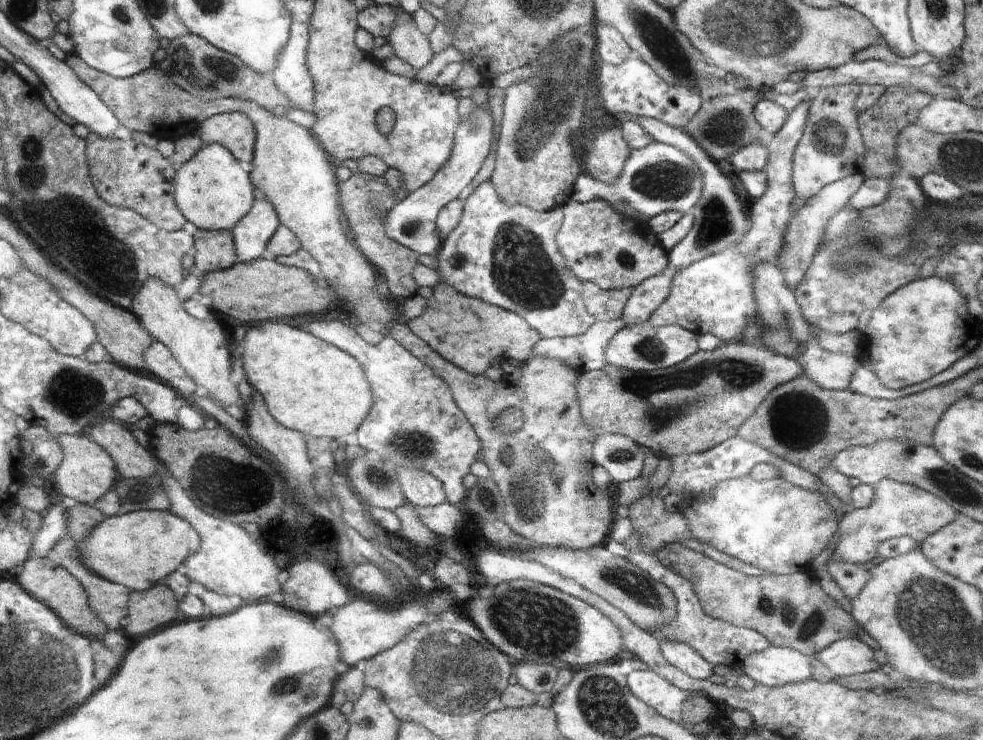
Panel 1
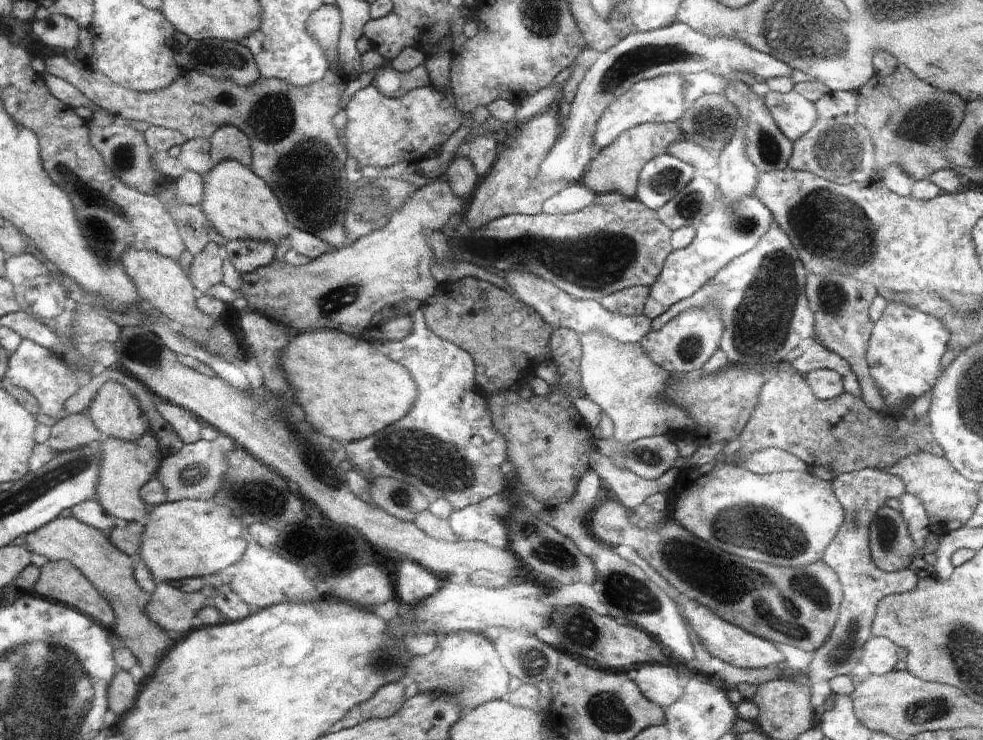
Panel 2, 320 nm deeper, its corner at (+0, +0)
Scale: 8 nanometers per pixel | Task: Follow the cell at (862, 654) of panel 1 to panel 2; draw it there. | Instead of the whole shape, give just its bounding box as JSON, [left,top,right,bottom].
[861,638,898,675]

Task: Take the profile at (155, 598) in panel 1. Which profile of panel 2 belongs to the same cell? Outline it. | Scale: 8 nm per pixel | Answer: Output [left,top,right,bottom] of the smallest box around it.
[145,582,204,636]

